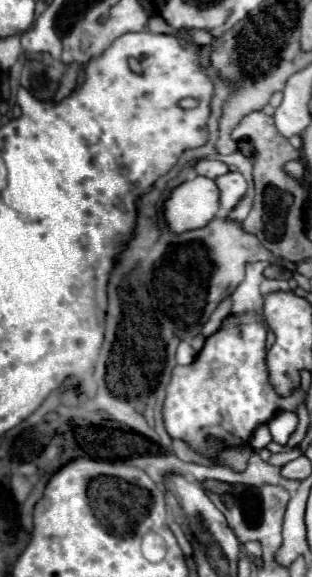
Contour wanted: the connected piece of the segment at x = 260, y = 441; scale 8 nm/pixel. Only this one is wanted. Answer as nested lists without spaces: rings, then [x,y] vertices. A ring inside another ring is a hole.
[[[261,424],[261,426],[257,426],[257,428],[255,428],[255,432],[253,432],[253,436],[251,436],[249,444],[251,444],[255,450],[261,450],[261,448],[265,448],[271,440],[273,440],[273,438],[271,438],[269,426],[267,426],[267,424]]]

